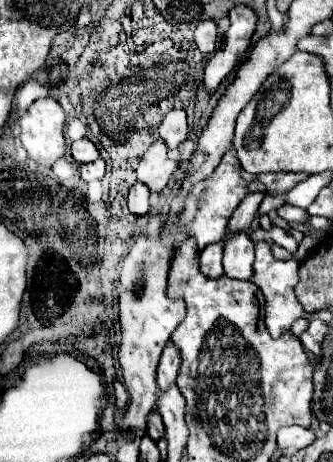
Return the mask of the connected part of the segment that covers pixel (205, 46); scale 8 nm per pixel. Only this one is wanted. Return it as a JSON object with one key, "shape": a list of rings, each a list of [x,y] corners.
{"shape":[[[203,21],[195,29],[195,43],[201,53],[213,53],[217,43],[217,25],[215,21]]]}

